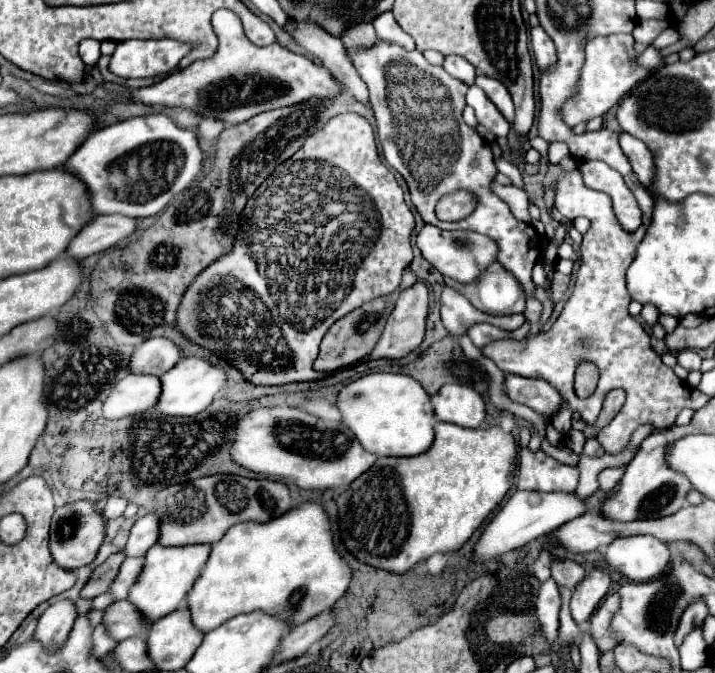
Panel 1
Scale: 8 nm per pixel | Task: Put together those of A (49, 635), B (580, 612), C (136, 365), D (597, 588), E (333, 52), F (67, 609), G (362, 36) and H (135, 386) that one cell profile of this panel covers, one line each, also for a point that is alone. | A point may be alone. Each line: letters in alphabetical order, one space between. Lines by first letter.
A F
B D
C
E
G
H

